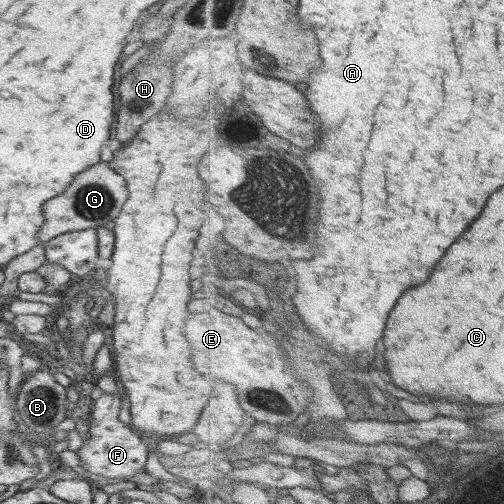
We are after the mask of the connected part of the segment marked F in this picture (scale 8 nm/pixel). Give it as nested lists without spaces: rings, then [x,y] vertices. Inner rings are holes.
[[[103,393],[94,400],[90,411],[90,438],[81,442],[81,448],[75,453],[79,456],[79,465],[93,474],[101,475],[112,481],[127,480],[138,470],[144,470],[148,450],[139,437],[130,433],[129,427],[117,418],[119,412],[119,396]]]

